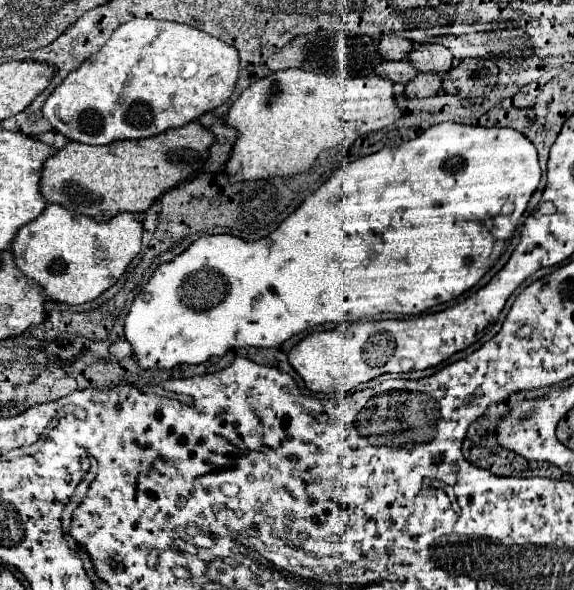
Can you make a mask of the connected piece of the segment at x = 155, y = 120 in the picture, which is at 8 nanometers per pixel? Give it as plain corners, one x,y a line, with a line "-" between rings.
132,19
118,27
98,53
90,55
78,69
66,75
66,79
46,99
42,113
52,129
70,141
106,145
118,139
146,139
164,133
166,129
182,127
222,105
232,95
236,79
238,51
224,41
184,23

